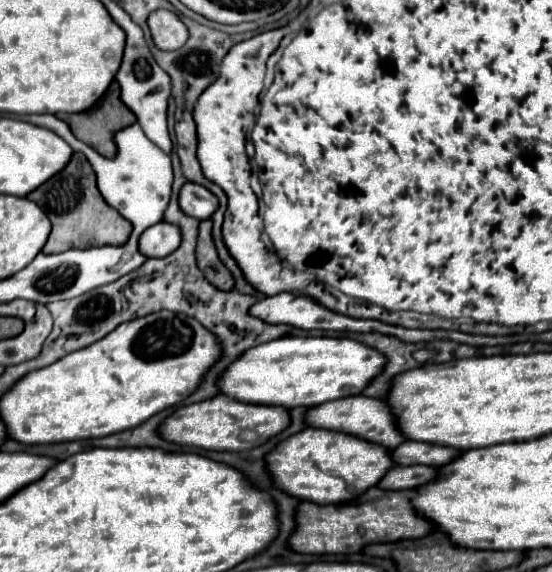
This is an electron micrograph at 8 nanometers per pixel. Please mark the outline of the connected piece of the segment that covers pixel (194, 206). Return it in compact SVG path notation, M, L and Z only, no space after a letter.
M187 182L179 194L179 206L187 216L193 216L197 220L207 220L219 208L219 200L203 186Z

